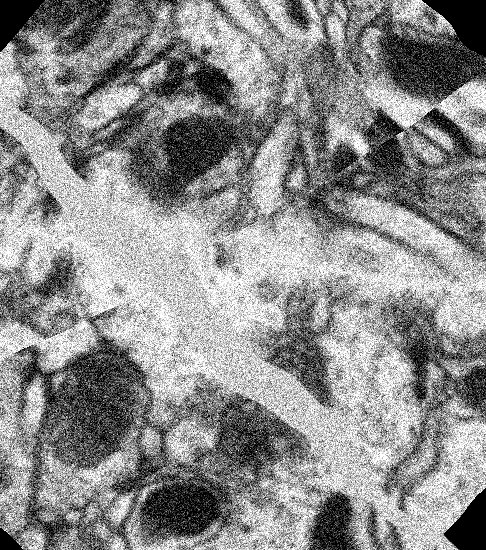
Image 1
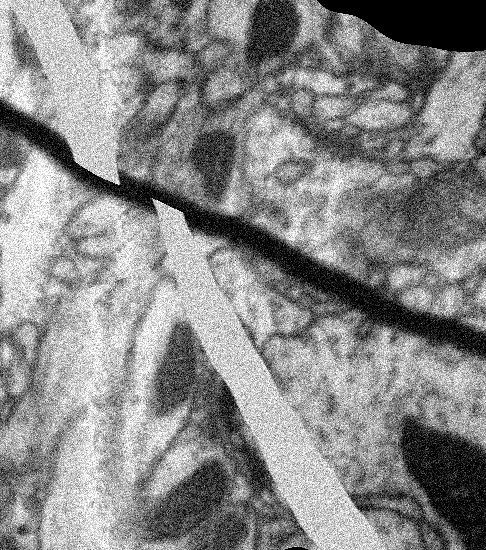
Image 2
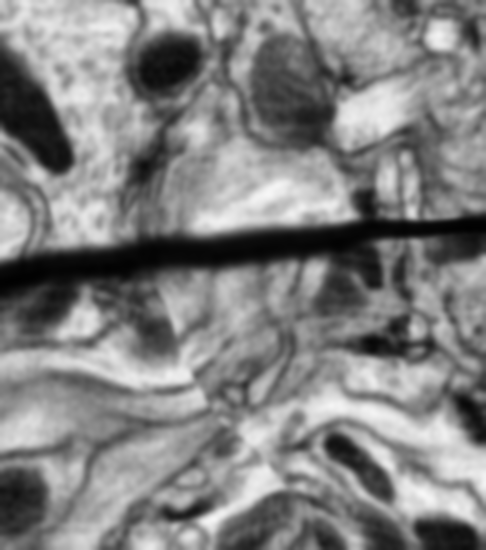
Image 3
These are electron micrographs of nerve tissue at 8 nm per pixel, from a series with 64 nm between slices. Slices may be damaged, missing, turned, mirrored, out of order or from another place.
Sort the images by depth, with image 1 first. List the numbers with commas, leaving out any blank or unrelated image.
1, 3, 2

